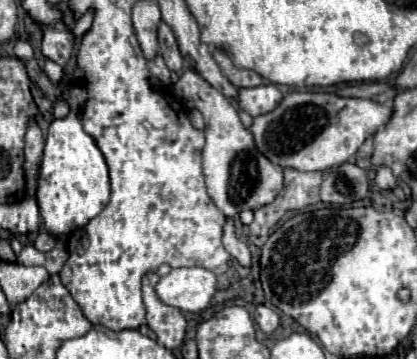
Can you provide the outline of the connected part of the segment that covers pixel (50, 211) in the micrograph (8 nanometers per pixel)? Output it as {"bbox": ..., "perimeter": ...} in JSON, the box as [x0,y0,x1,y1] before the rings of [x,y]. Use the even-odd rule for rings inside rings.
{"bbox":[36,87,110,237],"perimeter":[[[74,87],[68,105],[70,113],[62,119],[54,119],[48,127],[46,147],[40,163],[38,175],[38,191],[36,201],[44,221],[44,227],[56,237],[68,237],[74,229],[84,227],[90,219],[94,219],[110,199],[110,179],[108,165],[98,149],[96,141],[82,127],[82,107],[86,91],[82,87]]]}

